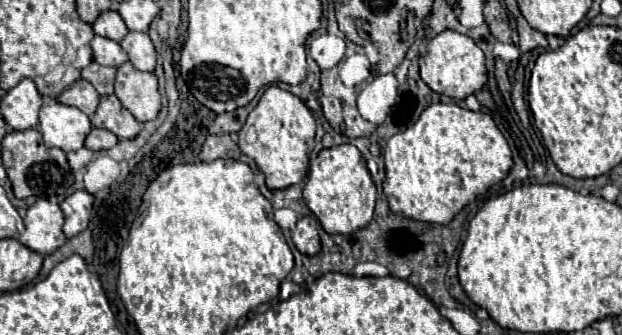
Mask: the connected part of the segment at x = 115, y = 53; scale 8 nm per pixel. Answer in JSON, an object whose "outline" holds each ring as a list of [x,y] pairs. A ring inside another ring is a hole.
{"outline":[[[94,36],[92,40],[92,50],[94,50],[94,60],[102,66],[120,66],[128,60],[128,54],[120,48],[118,42],[102,36]]]}

